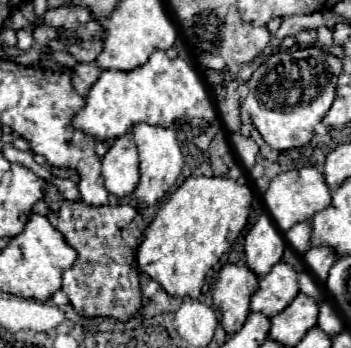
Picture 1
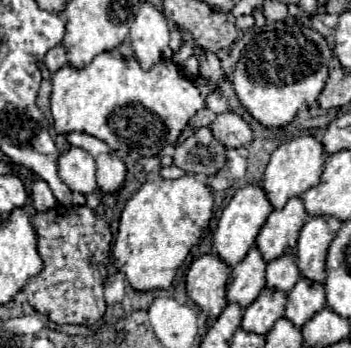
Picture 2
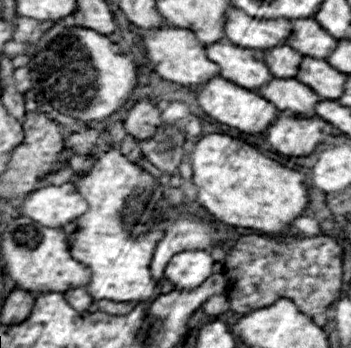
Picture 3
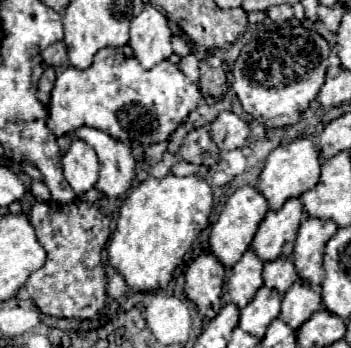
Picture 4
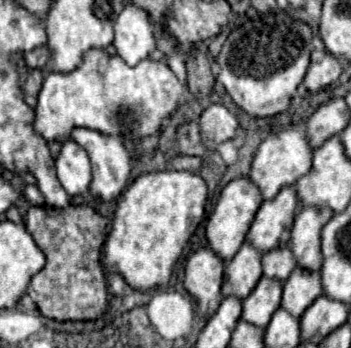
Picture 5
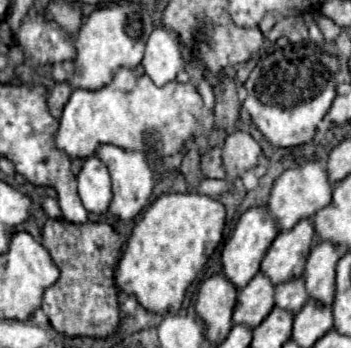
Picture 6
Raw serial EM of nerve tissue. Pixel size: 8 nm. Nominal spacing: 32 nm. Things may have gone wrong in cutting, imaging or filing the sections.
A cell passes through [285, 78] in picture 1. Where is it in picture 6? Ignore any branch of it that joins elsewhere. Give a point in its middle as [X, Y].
[291, 90]

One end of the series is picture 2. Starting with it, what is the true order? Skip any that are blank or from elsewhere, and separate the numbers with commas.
2, 3, 4, 5, 6, 1

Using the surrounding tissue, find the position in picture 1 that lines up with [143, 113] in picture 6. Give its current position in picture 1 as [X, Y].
[175, 94]

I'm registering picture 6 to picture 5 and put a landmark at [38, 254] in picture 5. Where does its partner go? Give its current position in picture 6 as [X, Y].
[53, 267]

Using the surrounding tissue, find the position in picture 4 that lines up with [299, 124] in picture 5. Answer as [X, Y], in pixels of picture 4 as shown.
[309, 139]

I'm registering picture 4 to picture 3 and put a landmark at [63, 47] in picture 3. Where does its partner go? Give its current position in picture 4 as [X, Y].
[308, 53]

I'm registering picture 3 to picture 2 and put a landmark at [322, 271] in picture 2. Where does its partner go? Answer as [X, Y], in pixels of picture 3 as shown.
[276, 20]

